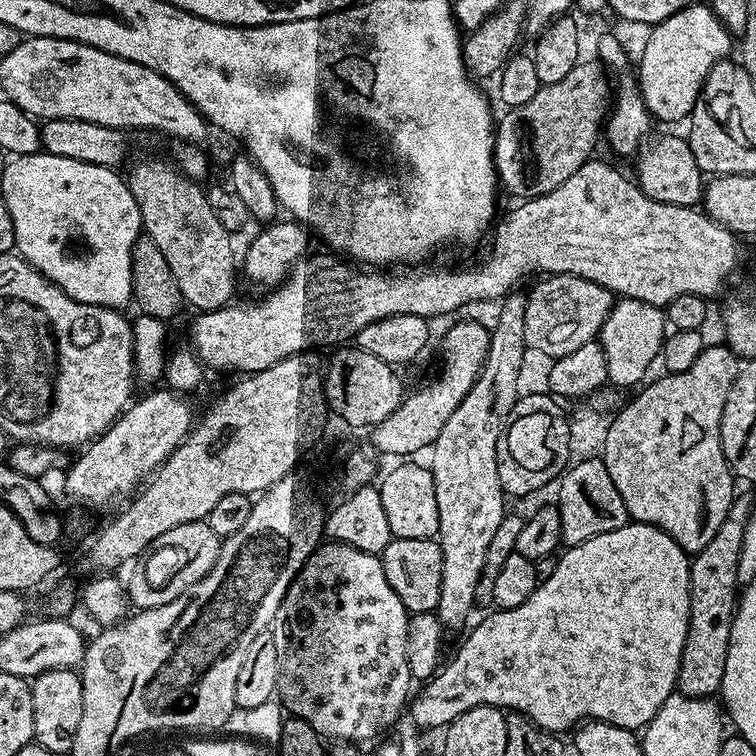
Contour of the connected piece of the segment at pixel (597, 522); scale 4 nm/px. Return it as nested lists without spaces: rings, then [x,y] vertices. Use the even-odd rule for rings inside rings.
[[[603,459],[575,461],[559,477],[559,484],[558,507],[562,514],[562,541],[565,545],[581,544],[598,534],[606,534],[629,524],[626,502],[622,502],[622,494],[618,494],[614,487],[614,481],[610,478]]]

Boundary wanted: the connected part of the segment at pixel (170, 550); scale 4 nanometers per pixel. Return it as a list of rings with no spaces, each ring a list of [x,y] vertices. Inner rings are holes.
[[[203,520],[186,522],[182,526],[174,526],[174,530],[166,530],[166,534],[158,534],[158,538],[153,540],[150,545],[151,555],[156,555],[152,560],[152,568],[156,571],[156,576],[147,576],[144,572],[136,572],[132,576],[132,581],[126,584],[127,598],[137,609],[153,608],[154,606],[166,606],[166,602],[174,602],[194,582],[198,582],[214,566],[214,562],[220,553],[221,537],[210,530],[210,526]]]

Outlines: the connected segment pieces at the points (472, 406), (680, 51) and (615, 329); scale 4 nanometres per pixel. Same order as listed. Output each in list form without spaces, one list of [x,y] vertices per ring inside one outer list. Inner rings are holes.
[[[513,290],[503,297],[499,305],[501,306],[500,317],[497,318],[496,325],[491,325],[490,328],[488,353],[482,370],[474,386],[470,386],[470,394],[466,394],[466,398],[458,402],[458,410],[450,414],[446,426],[442,426],[442,434],[438,434],[438,438],[430,449],[434,498],[438,498],[438,543],[442,550],[442,585],[435,615],[443,629],[448,632],[462,629],[472,610],[475,609],[474,589],[486,559],[486,550],[498,531],[498,522],[502,522],[502,518],[506,515],[506,508],[504,508],[506,493],[498,478],[498,449],[500,449],[506,421],[513,415],[521,399],[517,389],[517,377],[526,347],[524,327],[527,301],[527,295],[523,291],[520,293],[520,290]]]
[[[693,2],[688,8],[678,10],[661,24],[651,25],[649,32],[652,33],[645,38],[644,49],[640,52],[640,72],[638,71],[640,96],[657,121],[691,117],[692,107],[696,105],[704,88],[706,74],[710,74],[713,66],[731,53],[728,52],[731,48],[733,51],[734,37],[726,30],[726,26],[722,26],[722,22],[712,12],[711,7],[707,3],[700,2]]]
[[[617,299],[598,337],[606,350],[608,384],[622,390],[632,387],[635,389],[645,379],[643,376],[647,374],[648,367],[654,362],[657,363],[660,350],[664,346],[665,335],[666,316],[661,309],[646,302]]]

